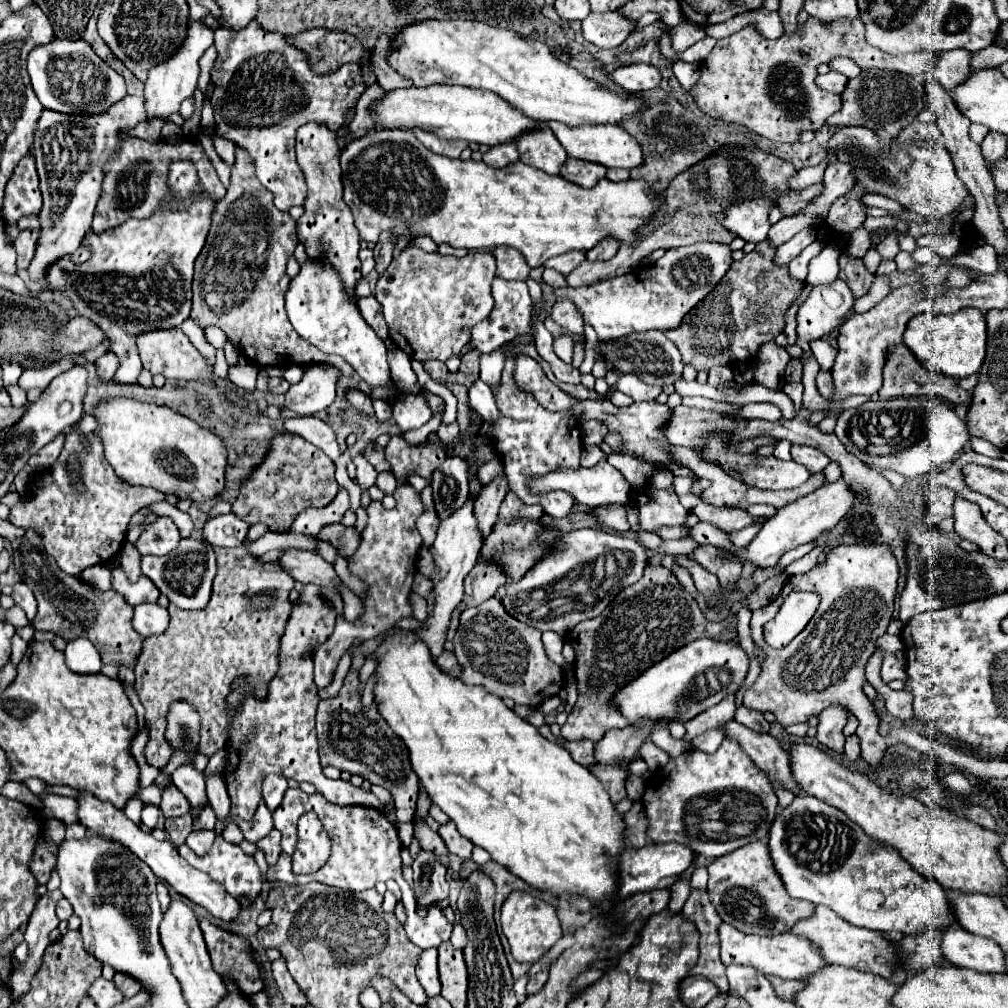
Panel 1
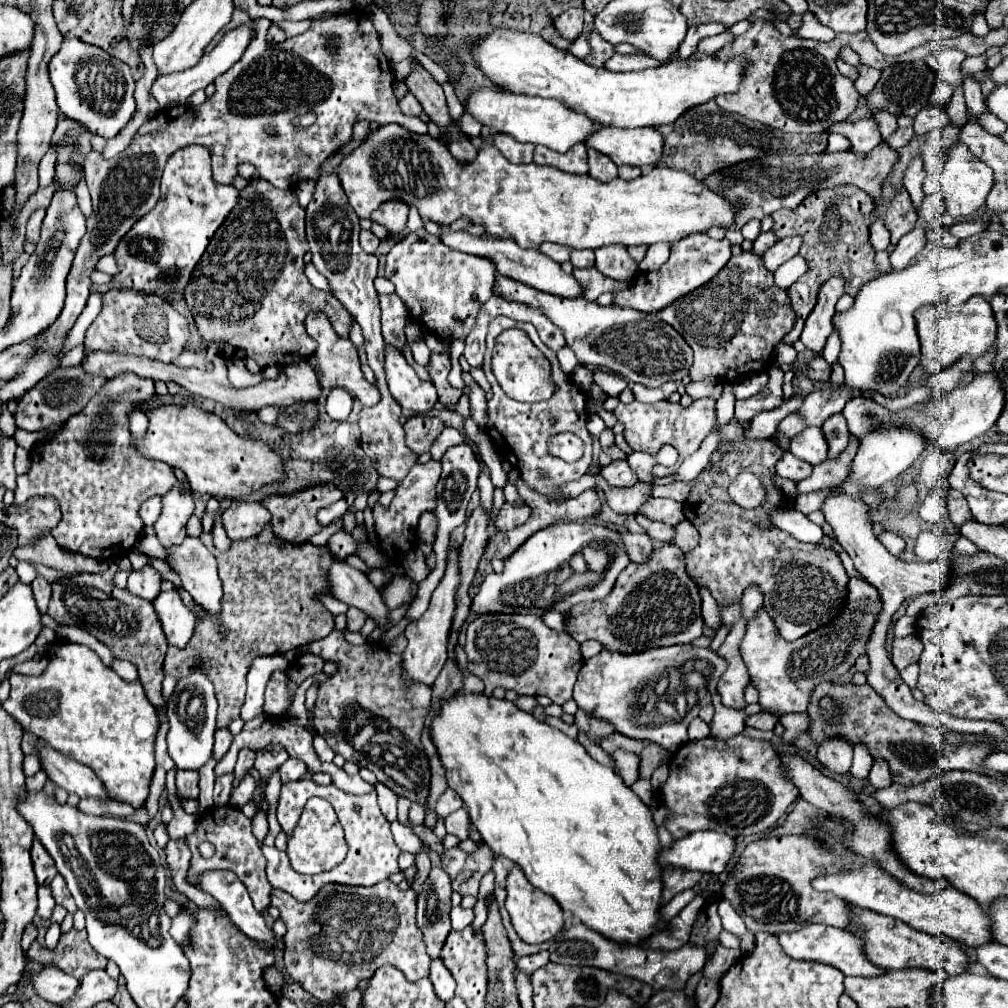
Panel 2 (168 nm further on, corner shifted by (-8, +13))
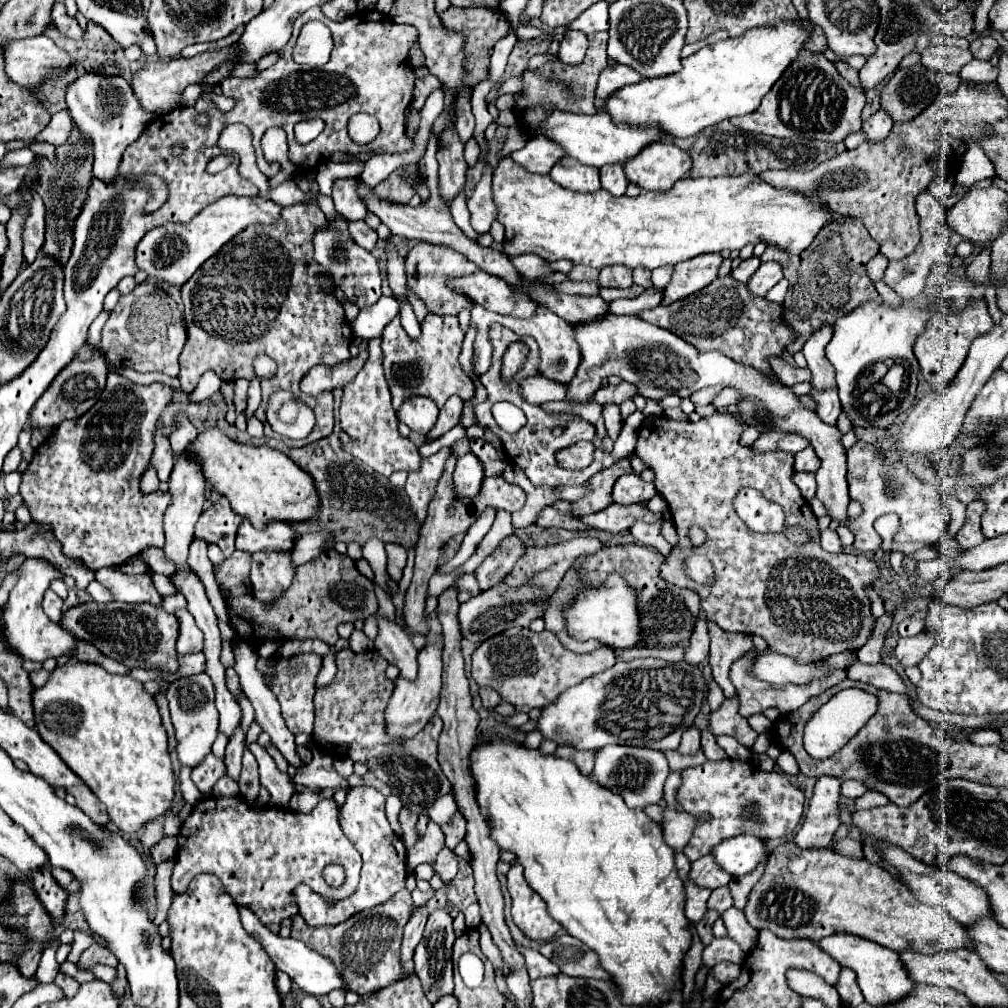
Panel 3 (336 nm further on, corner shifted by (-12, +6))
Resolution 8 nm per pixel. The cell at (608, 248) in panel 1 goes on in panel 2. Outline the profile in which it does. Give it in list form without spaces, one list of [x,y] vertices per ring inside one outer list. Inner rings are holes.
[[[609,244],[597,248],[597,270],[613,280],[629,280],[639,272],[639,266],[629,258],[625,246]]]

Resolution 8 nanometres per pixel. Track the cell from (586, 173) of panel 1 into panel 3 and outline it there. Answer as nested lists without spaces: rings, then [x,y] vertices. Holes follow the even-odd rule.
[[[605,165],[601,167],[601,187],[611,195],[625,195],[629,179],[623,171],[623,165]]]

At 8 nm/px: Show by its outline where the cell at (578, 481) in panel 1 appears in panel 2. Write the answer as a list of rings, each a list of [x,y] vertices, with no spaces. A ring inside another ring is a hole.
[[[615,460],[607,466],[601,468],[601,476],[611,484],[611,486],[633,486],[637,482],[637,474],[631,470],[627,460]]]

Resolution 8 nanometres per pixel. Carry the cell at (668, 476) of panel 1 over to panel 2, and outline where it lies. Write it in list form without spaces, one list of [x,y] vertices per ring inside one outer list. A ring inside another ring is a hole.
[[[777,508],[769,514],[769,520],[771,520],[771,524],[775,524],[781,530],[793,534],[801,542],[817,544],[823,538],[821,526],[813,524],[805,514],[797,512],[795,508],[781,508],[781,510]]]

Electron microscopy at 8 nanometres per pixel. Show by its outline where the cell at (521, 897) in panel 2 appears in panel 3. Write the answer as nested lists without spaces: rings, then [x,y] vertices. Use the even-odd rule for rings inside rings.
[[[513,863],[507,873],[507,887],[513,899],[511,915],[515,925],[531,939],[543,939],[549,941],[561,925],[553,921],[547,915],[545,903],[539,899],[539,895],[527,885],[523,877],[523,867],[519,863]]]

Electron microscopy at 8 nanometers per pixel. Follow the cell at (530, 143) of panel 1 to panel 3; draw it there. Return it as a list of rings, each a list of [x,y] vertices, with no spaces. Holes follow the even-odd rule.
[[[565,157],[561,159],[553,169],[551,169],[551,179],[571,191],[579,191],[579,193],[593,193],[597,189],[601,189],[599,183],[599,169],[597,167],[589,167],[589,165],[581,165],[577,159]]]

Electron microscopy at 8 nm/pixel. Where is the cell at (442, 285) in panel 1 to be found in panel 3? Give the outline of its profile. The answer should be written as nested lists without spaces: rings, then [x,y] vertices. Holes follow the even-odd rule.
[[[419,243],[415,245],[407,257],[405,257],[405,273],[407,273],[407,287],[413,289],[427,309],[437,315],[457,315],[463,307],[473,307],[473,303],[467,297],[461,297],[457,293],[451,293],[445,283],[449,277],[463,277],[463,273],[473,273],[477,271],[477,265],[469,263],[465,255],[459,251],[445,247],[445,245],[431,245],[431,243]]]

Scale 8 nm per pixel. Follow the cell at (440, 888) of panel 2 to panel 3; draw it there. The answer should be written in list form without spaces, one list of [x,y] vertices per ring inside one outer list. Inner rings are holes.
[[[433,911],[427,919],[423,939],[415,949],[415,975],[421,981],[421,987],[427,995],[427,999],[435,1005],[441,997],[453,993],[453,965],[451,965],[451,949],[455,943],[453,933],[453,919],[445,911]]]

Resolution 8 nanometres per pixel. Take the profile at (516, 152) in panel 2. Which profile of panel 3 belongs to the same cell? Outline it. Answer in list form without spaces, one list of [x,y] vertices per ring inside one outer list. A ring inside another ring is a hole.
[[[533,137],[527,141],[527,145],[515,153],[511,153],[513,161],[517,161],[521,167],[533,171],[533,173],[549,173],[549,169],[567,157],[565,149],[557,145],[551,139],[545,137]]]

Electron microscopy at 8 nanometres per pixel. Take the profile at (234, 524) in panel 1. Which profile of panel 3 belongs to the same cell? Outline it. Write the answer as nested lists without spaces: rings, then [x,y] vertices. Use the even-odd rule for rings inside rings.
[[[243,519],[235,545],[237,549],[247,553],[291,551],[297,539],[299,539],[299,533],[289,523],[273,521],[273,525],[267,525],[265,529],[255,529],[253,525],[249,525],[249,521]]]

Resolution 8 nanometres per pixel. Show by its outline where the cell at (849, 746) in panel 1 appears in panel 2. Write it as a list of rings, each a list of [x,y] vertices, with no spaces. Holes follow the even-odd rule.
[[[857,742],[857,744],[855,744],[855,758],[853,758],[853,766],[851,766],[851,770],[849,770],[849,772],[851,772],[853,776],[857,776],[857,778],[867,778],[871,764],[873,764],[873,758],[871,758],[871,754],[869,754],[867,744]]]

